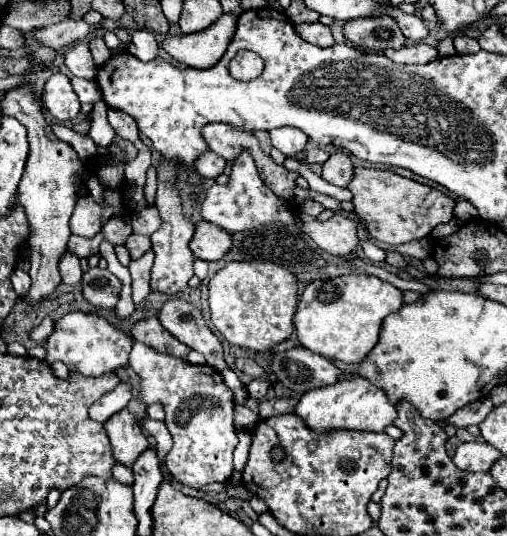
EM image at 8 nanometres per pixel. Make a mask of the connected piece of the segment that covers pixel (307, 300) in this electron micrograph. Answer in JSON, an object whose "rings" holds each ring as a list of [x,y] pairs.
{"rings":[[[350,273],[326,281],[316,279],[302,293],[294,315],[294,327],[306,349],[328,359],[360,363],[376,345],[382,319],[402,305],[402,291],[374,275]]]}

